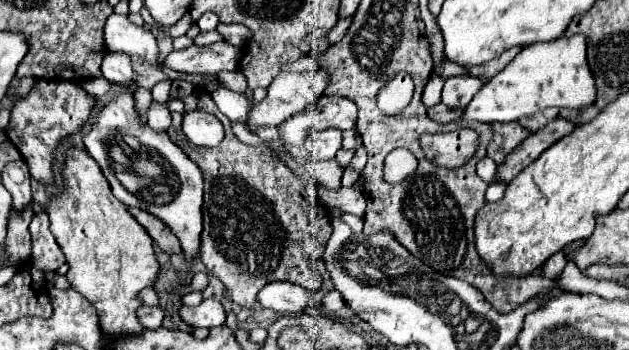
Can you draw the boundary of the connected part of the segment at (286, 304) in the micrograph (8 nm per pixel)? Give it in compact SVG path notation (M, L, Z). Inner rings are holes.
M271 282L259 292L259 304L271 308L277 316L291 316L303 312L305 306L313 300L313 294L291 282Z

